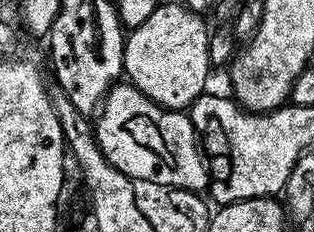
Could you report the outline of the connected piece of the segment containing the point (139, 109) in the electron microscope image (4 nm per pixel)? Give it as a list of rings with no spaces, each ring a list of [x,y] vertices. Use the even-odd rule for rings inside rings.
[[[130,84],[112,86],[93,122],[95,139],[103,155],[121,172],[137,180],[203,192],[209,186],[209,166],[190,113],[166,110]]]

